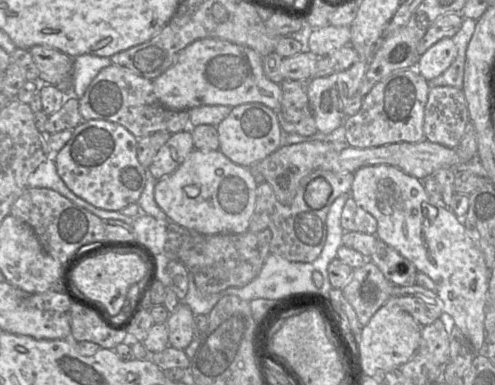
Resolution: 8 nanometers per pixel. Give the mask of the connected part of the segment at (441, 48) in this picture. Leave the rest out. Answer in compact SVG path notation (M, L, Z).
M443 38L419 57L416 71L428 82L449 68L457 56L452 38Z

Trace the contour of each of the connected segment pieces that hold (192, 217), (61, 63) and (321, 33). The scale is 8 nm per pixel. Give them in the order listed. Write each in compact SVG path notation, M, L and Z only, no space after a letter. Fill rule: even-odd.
M194 149L171 174L157 180L154 199L170 221L205 235L248 231L257 183L251 169L237 165L220 150Z
M35 45L28 49L39 69L39 78L46 84L57 86L73 72L73 58L56 48Z
M326 25L313 29L307 40L307 50L318 57L327 56L331 51L350 44L349 26Z

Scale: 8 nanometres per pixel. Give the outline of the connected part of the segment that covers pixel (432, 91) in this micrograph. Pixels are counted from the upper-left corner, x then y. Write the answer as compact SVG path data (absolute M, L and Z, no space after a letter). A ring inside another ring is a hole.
M452 86L430 87L424 109L424 139L456 149L469 121L462 89Z

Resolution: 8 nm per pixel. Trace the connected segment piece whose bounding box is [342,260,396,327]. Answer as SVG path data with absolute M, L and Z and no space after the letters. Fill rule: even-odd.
M370 260L363 266L353 269L351 280L342 292L363 327L390 299L391 286L396 285L392 285Z

